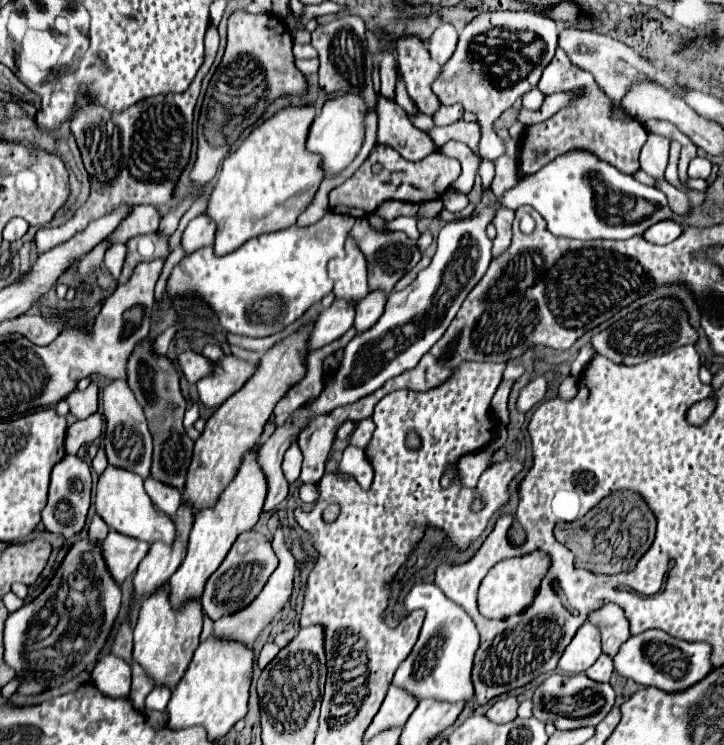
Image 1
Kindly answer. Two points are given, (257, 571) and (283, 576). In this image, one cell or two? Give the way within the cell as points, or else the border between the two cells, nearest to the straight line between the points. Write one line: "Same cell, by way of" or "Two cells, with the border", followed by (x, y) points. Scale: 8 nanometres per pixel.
Two cells, with the border (214, 621), (221, 619), (222, 616), (233, 615), (234, 612), (242, 610), (260, 594), (262, 588), (264, 588), (279, 564), (272, 543)

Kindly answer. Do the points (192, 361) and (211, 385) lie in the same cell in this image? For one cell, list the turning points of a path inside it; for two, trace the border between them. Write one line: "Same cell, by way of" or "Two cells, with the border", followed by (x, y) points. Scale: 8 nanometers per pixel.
Two cells, with the border (196, 385), (202, 378), (205, 378), (206, 376), (209, 376), (211, 375), (211, 373), (213, 373), (215, 363)

